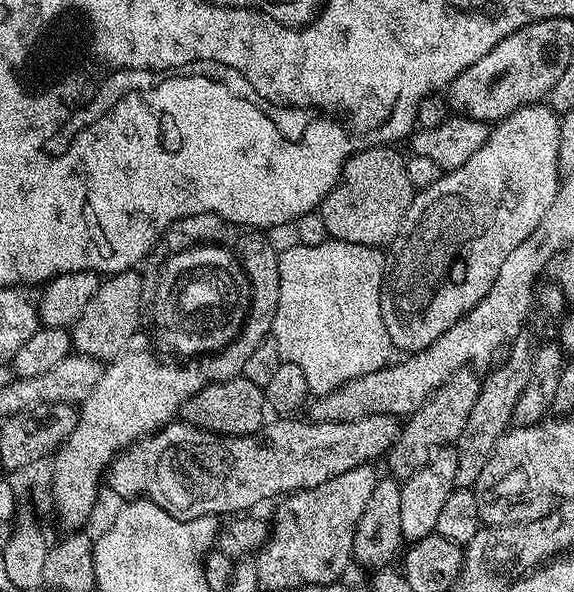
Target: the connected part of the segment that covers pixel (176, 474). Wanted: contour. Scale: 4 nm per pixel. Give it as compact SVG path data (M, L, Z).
M373 413L357 421L293 420L297 419L277 419L274 425L273 422L266 424L260 433L252 437L220 437L218 433L208 433L196 425L174 420L117 454L107 470L107 485L121 499L150 501L180 521L200 517L220 518L221 513L241 515L256 510L253 508L260 501L269 501L277 496L280 498L299 489L319 487L319 483L327 483L327 479L335 479L335 475L343 475L343 471L351 471L351 467L376 462L376 457L384 458L399 432L398 418L387 413Z

